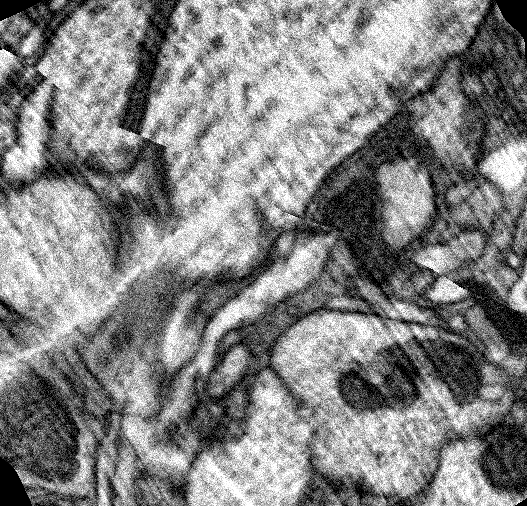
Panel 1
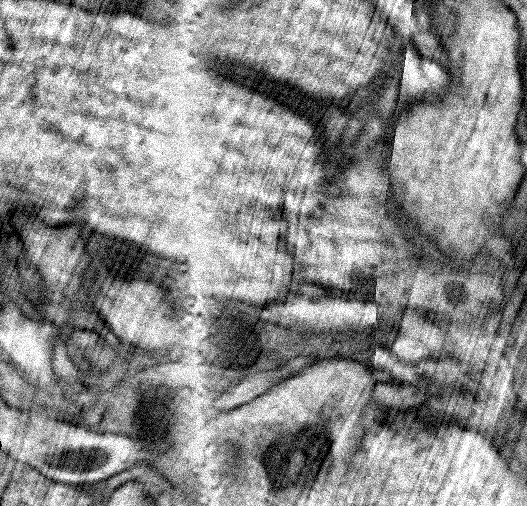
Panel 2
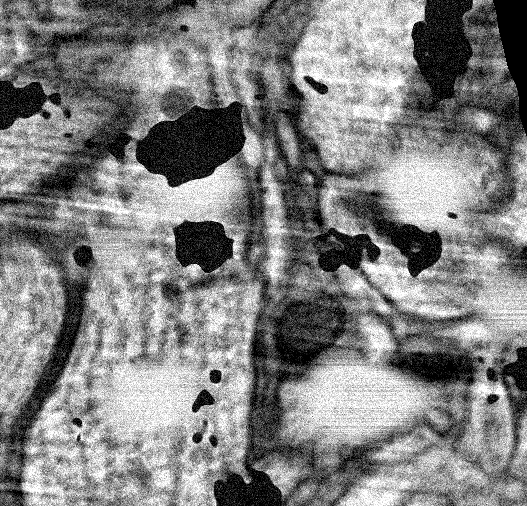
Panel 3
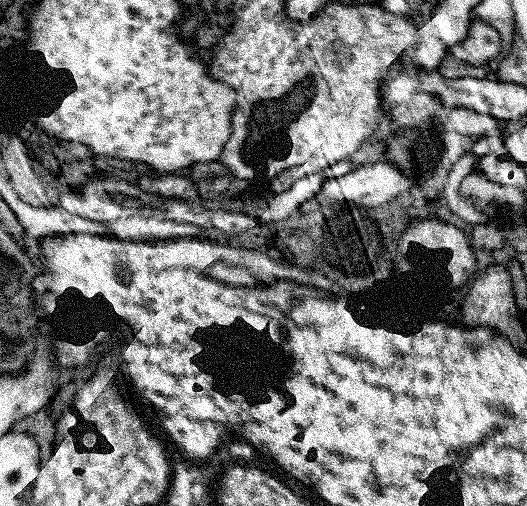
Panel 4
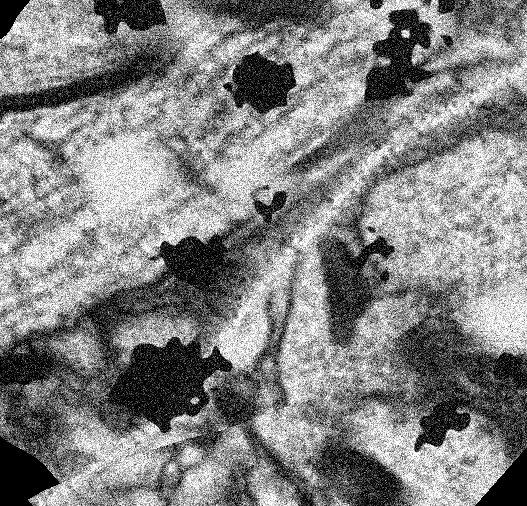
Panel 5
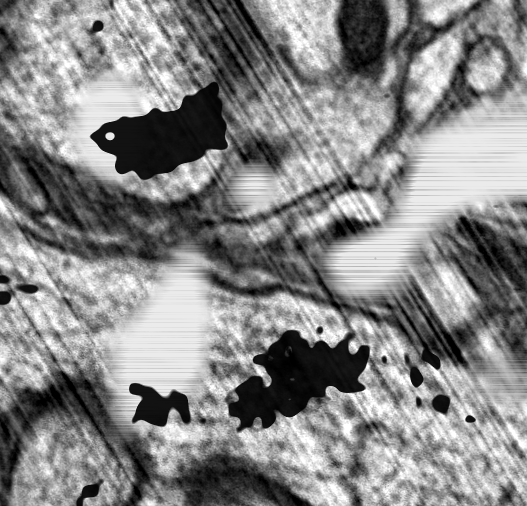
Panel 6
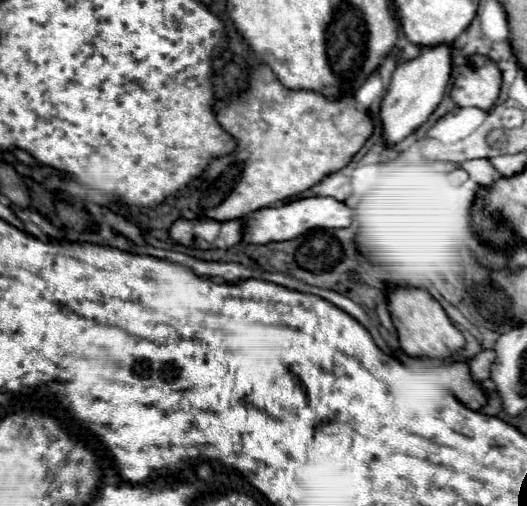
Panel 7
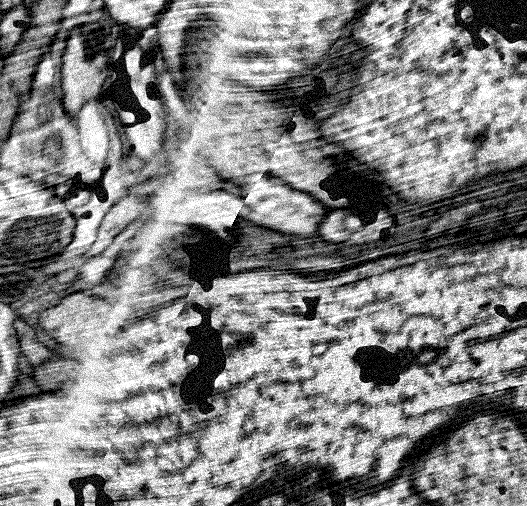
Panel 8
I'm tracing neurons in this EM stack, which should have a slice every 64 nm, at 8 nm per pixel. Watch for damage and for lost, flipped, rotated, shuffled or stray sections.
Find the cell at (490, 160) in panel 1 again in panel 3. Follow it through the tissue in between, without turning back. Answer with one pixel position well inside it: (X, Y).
(443, 468)

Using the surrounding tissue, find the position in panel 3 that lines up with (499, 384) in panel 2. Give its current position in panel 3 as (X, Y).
(246, 41)

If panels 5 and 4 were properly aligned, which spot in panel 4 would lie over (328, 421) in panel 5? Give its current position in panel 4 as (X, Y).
(334, 36)

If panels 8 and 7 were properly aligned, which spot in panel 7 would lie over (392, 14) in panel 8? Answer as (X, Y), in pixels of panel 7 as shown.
(202, 34)

